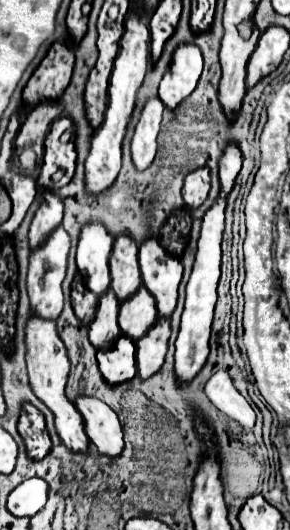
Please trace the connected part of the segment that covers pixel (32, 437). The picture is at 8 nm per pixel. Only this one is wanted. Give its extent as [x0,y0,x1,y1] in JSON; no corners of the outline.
[18,402,52,460]

